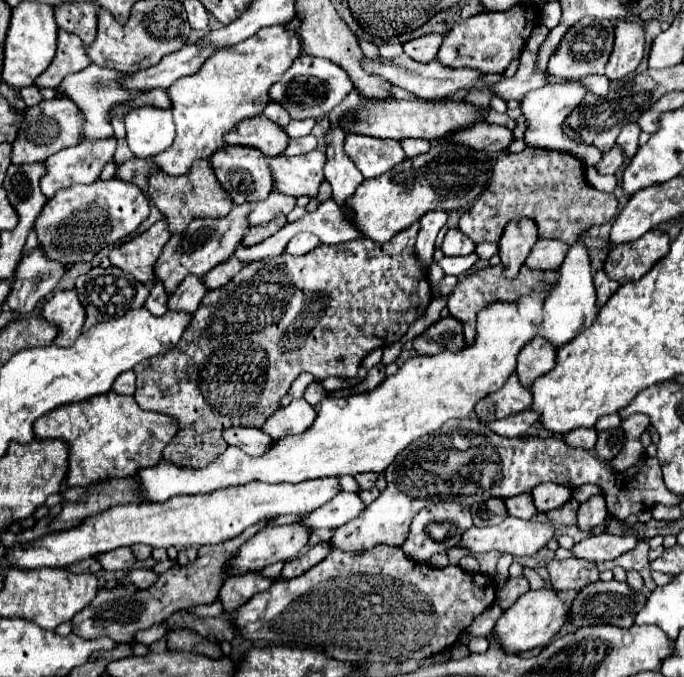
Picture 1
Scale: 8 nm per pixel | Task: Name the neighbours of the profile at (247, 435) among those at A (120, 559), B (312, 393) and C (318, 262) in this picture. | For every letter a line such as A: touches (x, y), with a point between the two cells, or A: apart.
A: apart
B: apart
C: touches (233, 426)

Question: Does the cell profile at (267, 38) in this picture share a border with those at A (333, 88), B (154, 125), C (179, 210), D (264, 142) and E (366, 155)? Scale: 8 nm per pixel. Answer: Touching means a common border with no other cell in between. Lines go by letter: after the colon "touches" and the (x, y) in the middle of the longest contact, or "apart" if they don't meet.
A: touches (282, 76)
B: touches (174, 137)
C: touches (185, 172)
D: touches (236, 124)
E: apart

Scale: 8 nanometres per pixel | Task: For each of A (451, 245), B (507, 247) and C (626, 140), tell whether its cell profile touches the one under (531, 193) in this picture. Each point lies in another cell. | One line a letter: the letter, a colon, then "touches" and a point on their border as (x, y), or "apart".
A: touches (466, 236)
B: touches (521, 218)
C: apart

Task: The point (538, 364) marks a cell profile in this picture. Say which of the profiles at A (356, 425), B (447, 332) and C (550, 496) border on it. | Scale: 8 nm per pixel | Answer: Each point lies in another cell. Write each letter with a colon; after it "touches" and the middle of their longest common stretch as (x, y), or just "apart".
A: touches (520, 351)
B: apart
C: apart

